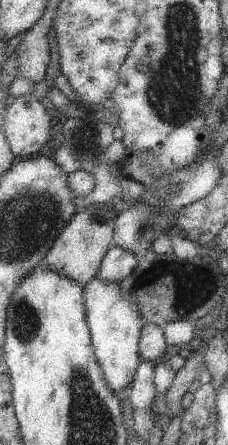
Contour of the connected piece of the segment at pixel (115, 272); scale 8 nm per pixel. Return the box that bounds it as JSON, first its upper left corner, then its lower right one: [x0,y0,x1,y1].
[98,246,139,282]

